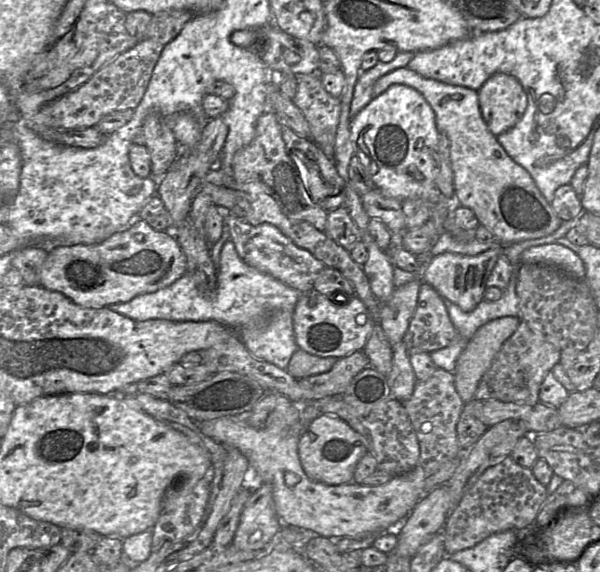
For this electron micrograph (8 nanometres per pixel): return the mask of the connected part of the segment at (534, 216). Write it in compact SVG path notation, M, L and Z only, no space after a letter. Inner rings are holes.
M403 67L380 77L374 85L374 96L382 94L394 84L403 84L418 90L431 105L439 133L445 134L449 140L455 201L457 204L470 208L479 223L488 228L499 243L507 246L529 239L545 237L560 227L563 221L542 195L531 175L506 153L499 144L497 136L489 130L480 110L478 91L426 78L409 67Z

